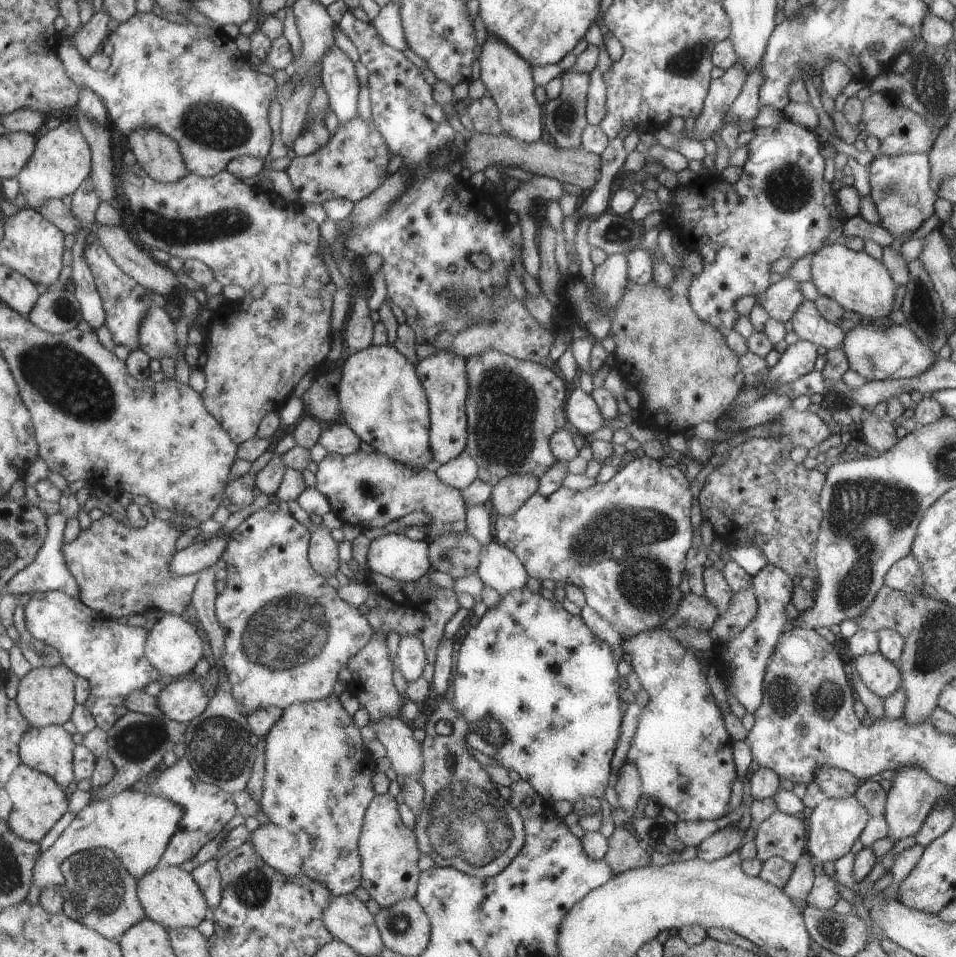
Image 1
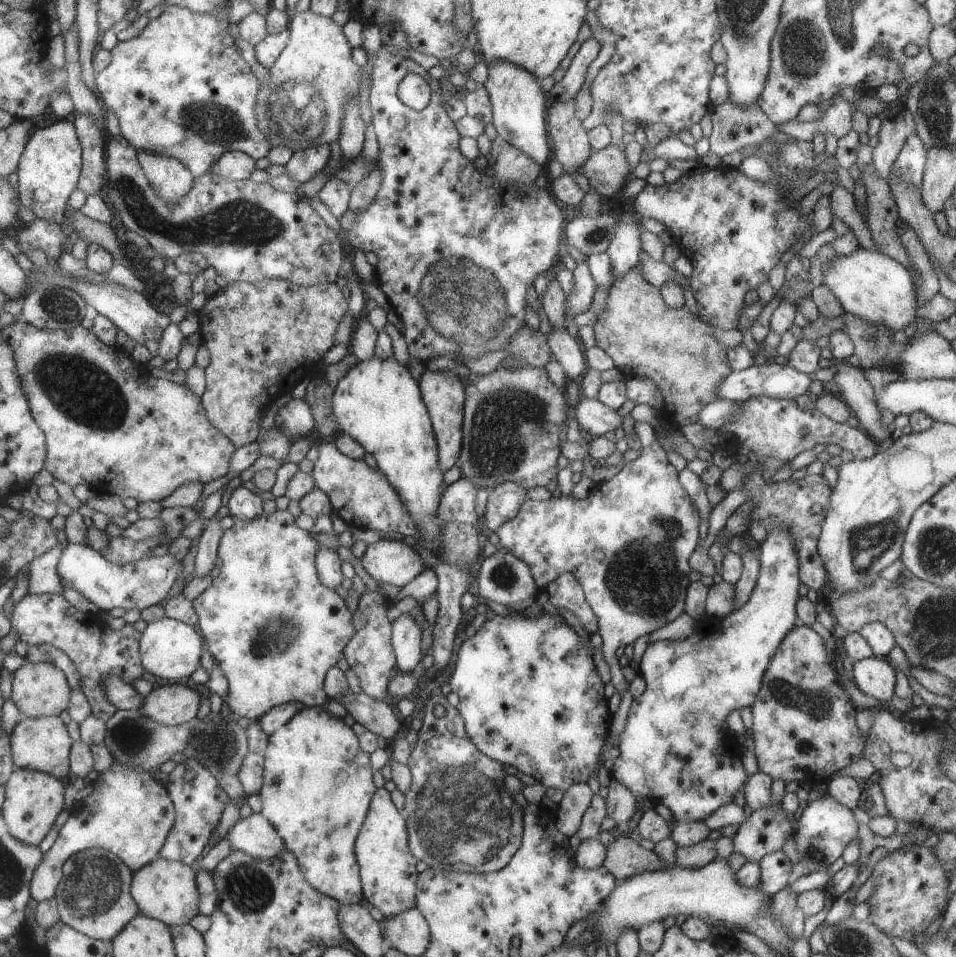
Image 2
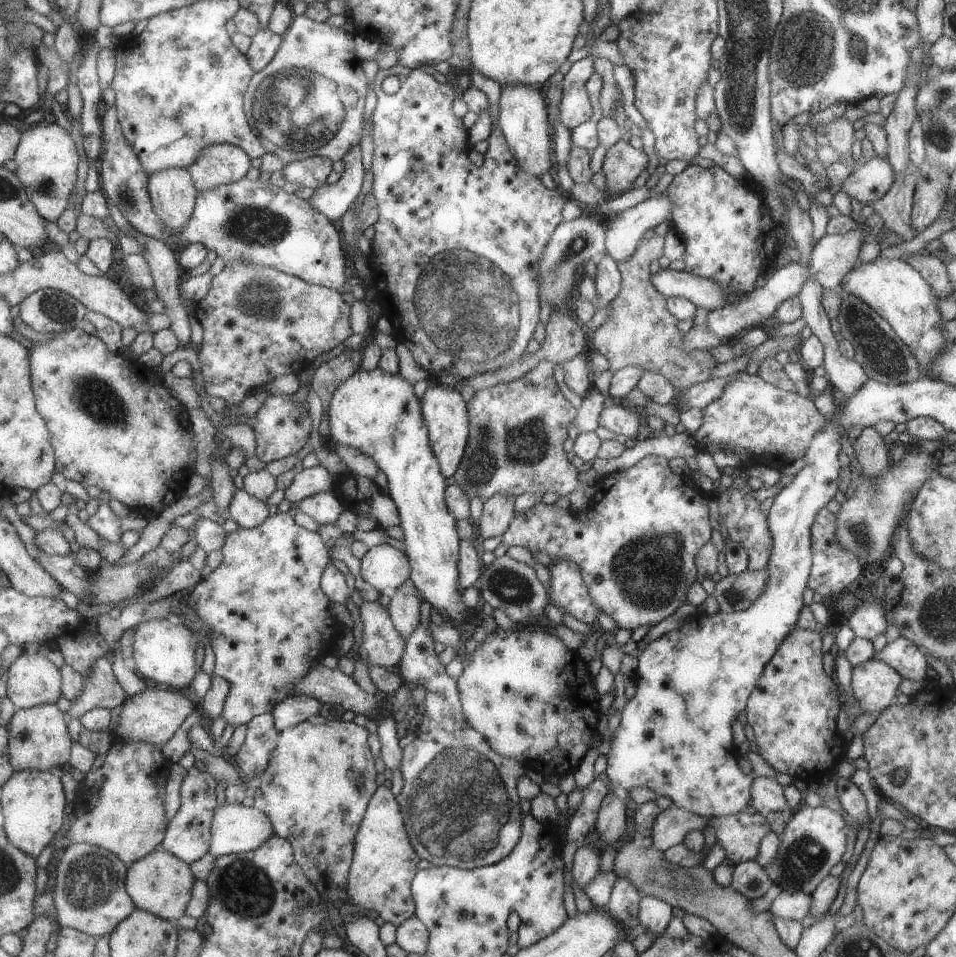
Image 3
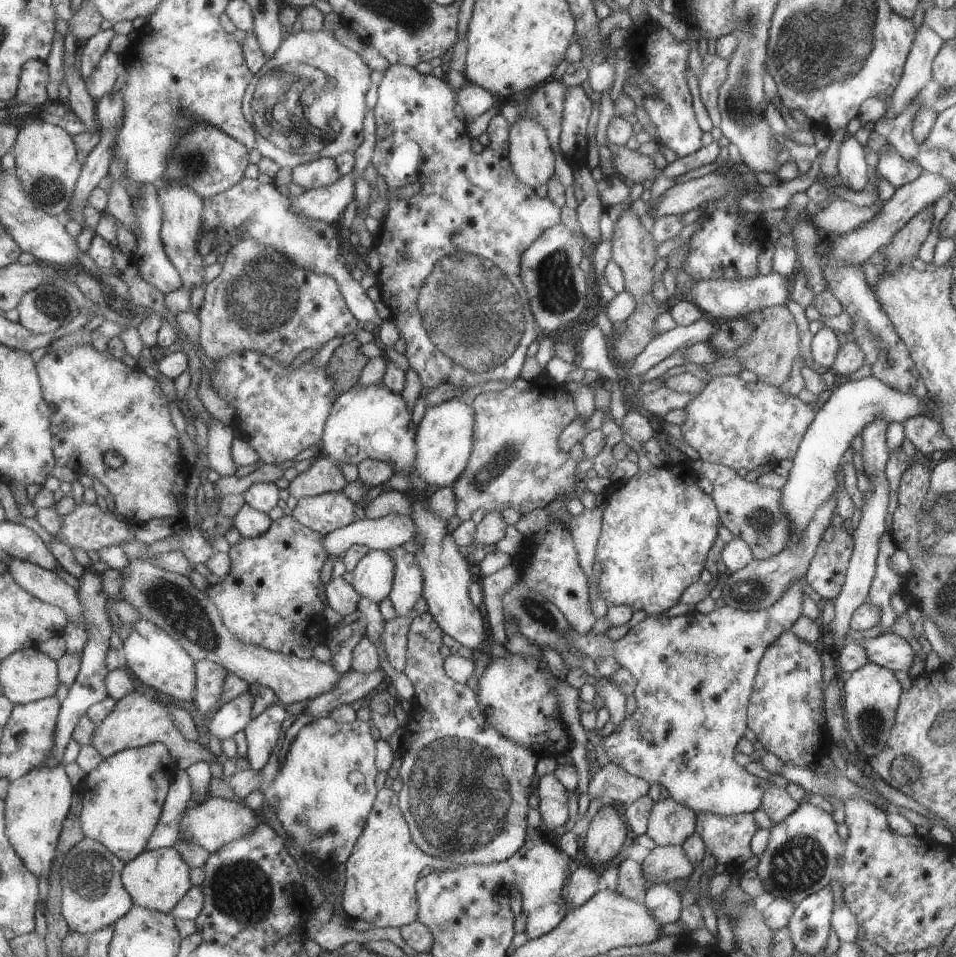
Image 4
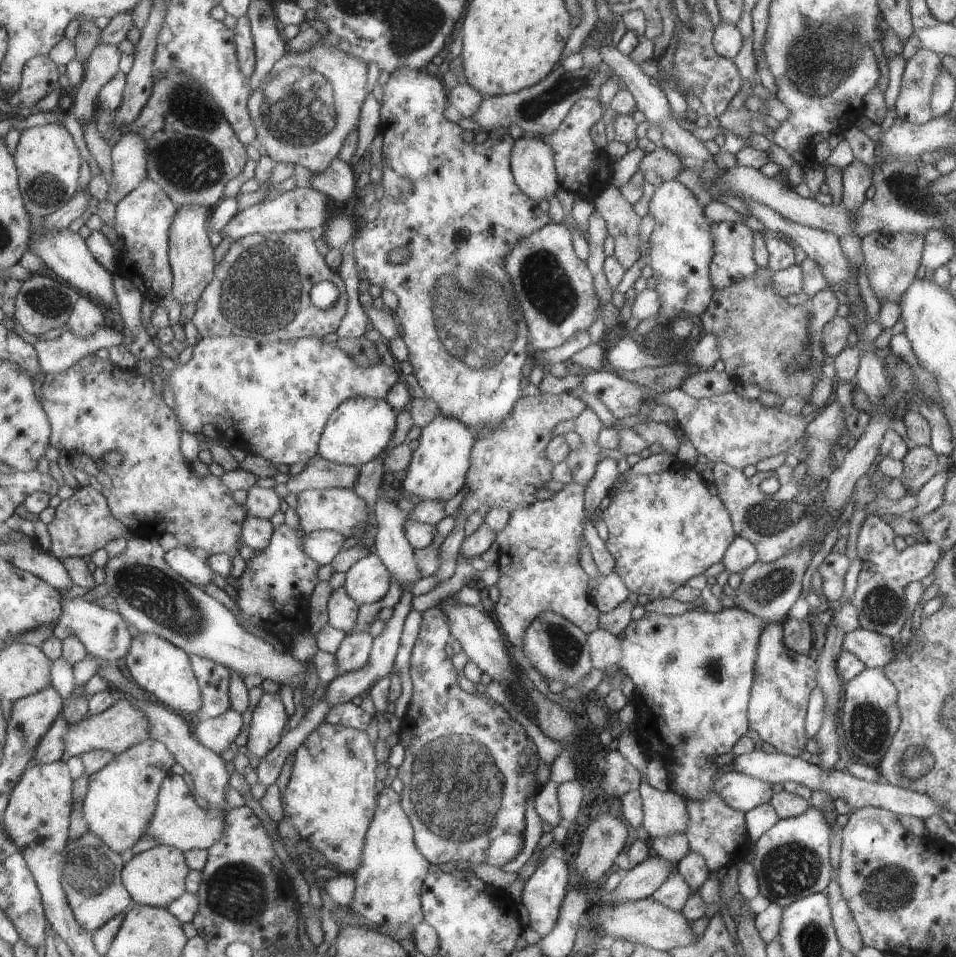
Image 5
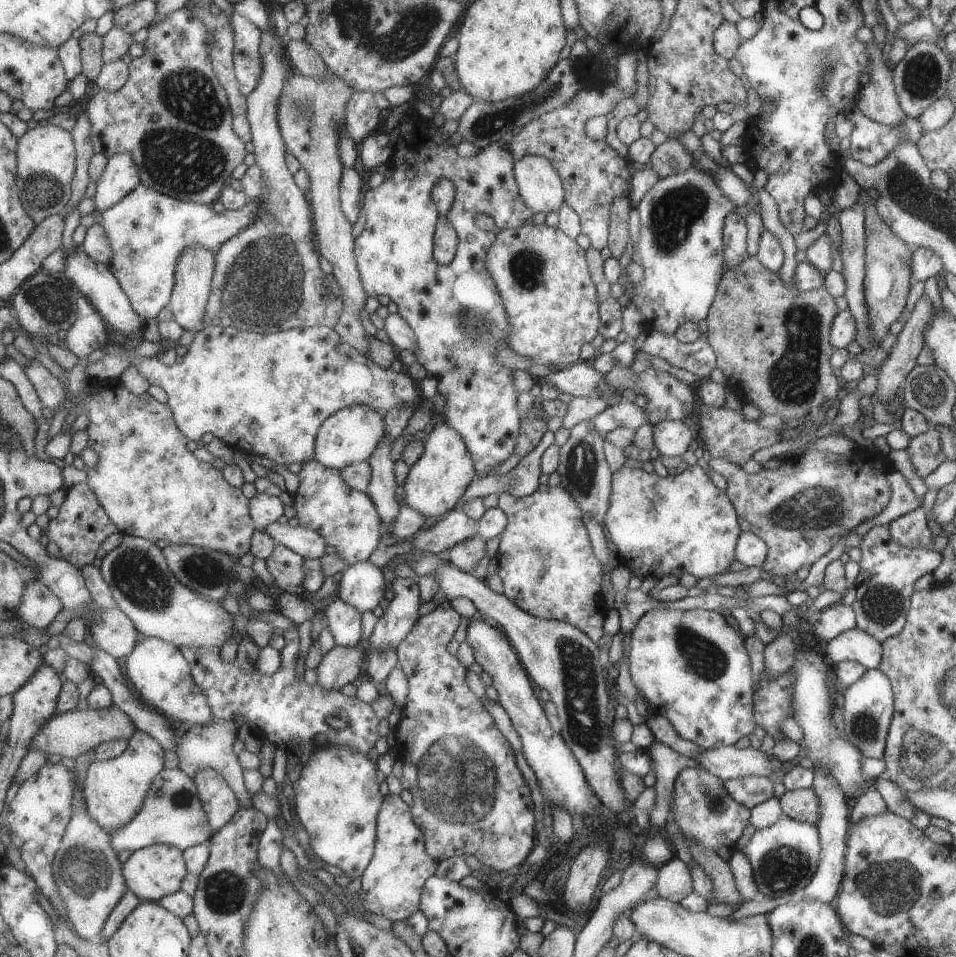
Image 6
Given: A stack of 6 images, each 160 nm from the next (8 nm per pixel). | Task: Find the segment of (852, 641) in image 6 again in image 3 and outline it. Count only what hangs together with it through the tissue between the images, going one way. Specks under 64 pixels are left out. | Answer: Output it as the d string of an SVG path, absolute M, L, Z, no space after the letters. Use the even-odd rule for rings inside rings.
M897 637L887 643L880 652L875 652L875 658L889 665L899 676L909 680L923 680L927 678L927 660L923 651L919 650L911 641Z

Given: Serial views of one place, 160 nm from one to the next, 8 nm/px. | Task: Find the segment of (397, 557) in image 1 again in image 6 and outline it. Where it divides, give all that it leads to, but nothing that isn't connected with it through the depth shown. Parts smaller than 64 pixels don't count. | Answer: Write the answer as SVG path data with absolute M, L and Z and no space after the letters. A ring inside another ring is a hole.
M368 559L348 565L338 582L337 596L360 613L371 611L383 597L389 597L389 585L382 570Z

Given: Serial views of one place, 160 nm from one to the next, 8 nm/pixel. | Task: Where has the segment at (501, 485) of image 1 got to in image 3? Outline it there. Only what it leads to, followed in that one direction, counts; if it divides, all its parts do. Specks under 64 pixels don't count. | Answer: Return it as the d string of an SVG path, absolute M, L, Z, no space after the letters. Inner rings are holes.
M503 493L494 494L482 505L482 513L475 523L481 538L503 534L514 517L514 499Z

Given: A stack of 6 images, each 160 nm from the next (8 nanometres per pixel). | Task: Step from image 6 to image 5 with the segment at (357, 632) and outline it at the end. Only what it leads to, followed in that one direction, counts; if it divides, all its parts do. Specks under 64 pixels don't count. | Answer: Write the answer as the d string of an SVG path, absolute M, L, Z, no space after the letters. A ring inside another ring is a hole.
M342 587L331 591L326 609L328 623L337 630L349 634L357 618L358 604L345 592Z

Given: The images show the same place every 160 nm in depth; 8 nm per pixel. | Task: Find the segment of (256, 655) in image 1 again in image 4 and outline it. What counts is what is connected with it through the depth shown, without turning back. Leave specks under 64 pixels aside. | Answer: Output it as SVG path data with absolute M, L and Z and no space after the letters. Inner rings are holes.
M283 515L282 517L271 521L269 528L267 528L263 534L254 536L253 538L241 537L237 543L230 546L230 550L226 552L230 558L230 572L227 572L227 576L220 578L219 583L208 584L205 587L204 593L216 606L225 628L232 633L240 643L260 646L269 652L293 655L301 660L311 658L311 650L315 645L325 644L325 638L330 630L330 626L326 624L325 617L322 615L323 608L325 608L326 605L326 598L324 584L319 580L319 571L326 566L323 561L328 554L323 548L322 540L322 534L319 534L306 526L300 525L291 515ZM247 690L227 704L221 705L214 712L214 715L206 720L207 732L217 738L217 741L220 741L232 737L237 731L241 731L252 718L253 697Z

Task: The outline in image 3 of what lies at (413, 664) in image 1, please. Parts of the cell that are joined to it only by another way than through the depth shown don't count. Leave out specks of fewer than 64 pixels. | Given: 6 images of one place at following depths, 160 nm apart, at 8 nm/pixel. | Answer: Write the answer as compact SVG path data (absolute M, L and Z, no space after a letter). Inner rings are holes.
M408 579L402 585L389 592L390 602L387 610L397 634L404 640L419 625L419 605L417 590Z

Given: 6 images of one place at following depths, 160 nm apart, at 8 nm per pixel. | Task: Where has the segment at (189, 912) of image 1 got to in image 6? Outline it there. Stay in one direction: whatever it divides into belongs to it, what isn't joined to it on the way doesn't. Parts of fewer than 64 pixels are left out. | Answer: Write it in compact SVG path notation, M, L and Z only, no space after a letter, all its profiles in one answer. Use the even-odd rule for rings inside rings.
M152 844L134 850L124 864L125 882L140 901L159 902L161 897L180 890L180 882L187 874L182 851L166 844Z

